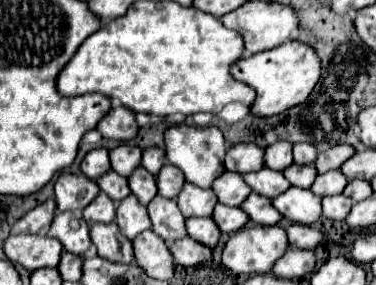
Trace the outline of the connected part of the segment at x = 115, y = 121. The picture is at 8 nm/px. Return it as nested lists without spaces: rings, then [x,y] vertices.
[[[117,107],[111,109],[95,127],[105,139],[115,141],[131,141],[135,139],[139,127],[135,123],[135,113],[129,113],[129,109]]]

